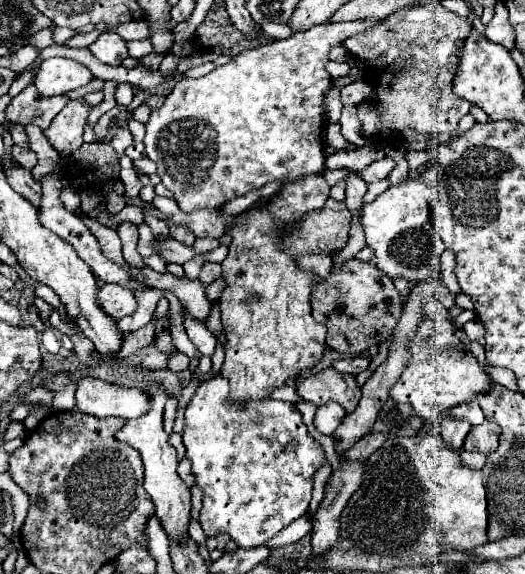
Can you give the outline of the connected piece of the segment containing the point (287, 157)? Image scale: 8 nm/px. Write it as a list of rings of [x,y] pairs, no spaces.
[[[369,17],[349,23],[317,25],[307,31],[299,31],[289,39],[243,51],[227,65],[217,67],[205,77],[179,79],[165,103],[151,111],[147,121],[145,151],[147,157],[157,165],[161,183],[173,193],[181,211],[193,213],[199,209],[217,209],[233,197],[261,189],[271,181],[321,173],[325,167],[321,141],[321,129],[325,123],[323,99],[331,87],[331,77],[325,71],[329,49],[379,23],[381,19]]]

